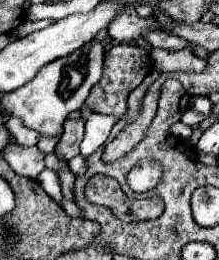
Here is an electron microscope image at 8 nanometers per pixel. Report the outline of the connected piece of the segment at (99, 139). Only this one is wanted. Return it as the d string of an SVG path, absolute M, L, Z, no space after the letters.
M83 104L79 110L82 116L87 119L87 123L85 123L85 135L83 135L83 141L81 141L81 155L89 157L91 153L95 153L105 143L111 127L117 123L117 117L97 115L86 104Z

